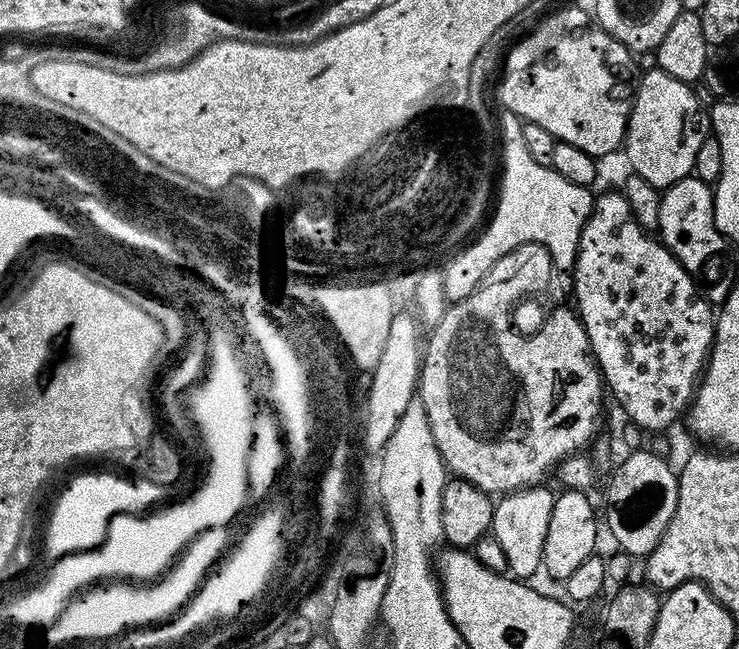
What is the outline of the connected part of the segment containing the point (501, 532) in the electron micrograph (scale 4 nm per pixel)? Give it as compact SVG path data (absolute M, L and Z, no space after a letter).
M548 486L520 488L517 492L501 495L492 509L491 539L502 546L506 554L507 571L516 578L532 578L541 571L546 546L546 530L550 530L550 514L554 510L556 496Z

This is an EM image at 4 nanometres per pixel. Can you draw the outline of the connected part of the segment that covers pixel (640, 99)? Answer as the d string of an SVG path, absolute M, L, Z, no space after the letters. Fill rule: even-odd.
M658 67L645 71L639 77L622 152L628 155L628 164L632 167L629 169L635 175L646 178L650 186L663 190L693 175L698 150L710 132L710 124L705 109L704 112L700 109L696 90L691 84L670 78L670 74Z

